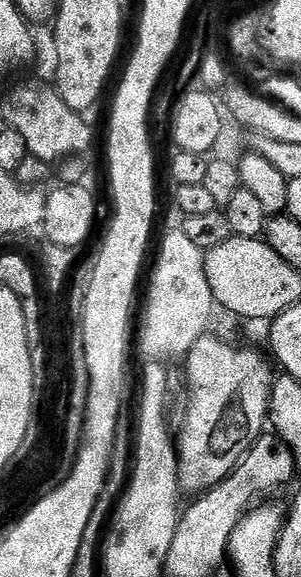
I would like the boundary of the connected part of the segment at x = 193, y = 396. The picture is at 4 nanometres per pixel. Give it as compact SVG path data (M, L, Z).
M203 335L201 339L190 349L184 358L186 364L186 381L190 384L190 390L186 393L186 410L182 413L182 426L176 429L176 448L178 450L178 487L183 494L201 495L206 490L211 489L216 483L223 481L230 472L242 461L242 457L254 445L254 440L262 436L264 426L267 424L270 412L270 393L272 386L272 374L270 375L271 362L261 357L254 349L241 349L238 345L233 345L230 341L221 341L218 337Z

